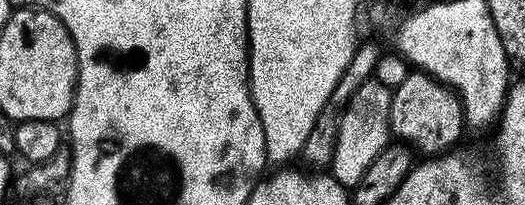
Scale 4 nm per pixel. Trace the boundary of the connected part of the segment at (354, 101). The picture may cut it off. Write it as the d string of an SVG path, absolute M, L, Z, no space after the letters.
M379 78L367 79L355 91L346 105L338 125L338 141L336 152L330 164L330 174L346 189L353 189L362 181L366 169L375 160L384 147L390 143L390 107L392 105L393 88L379 83Z

